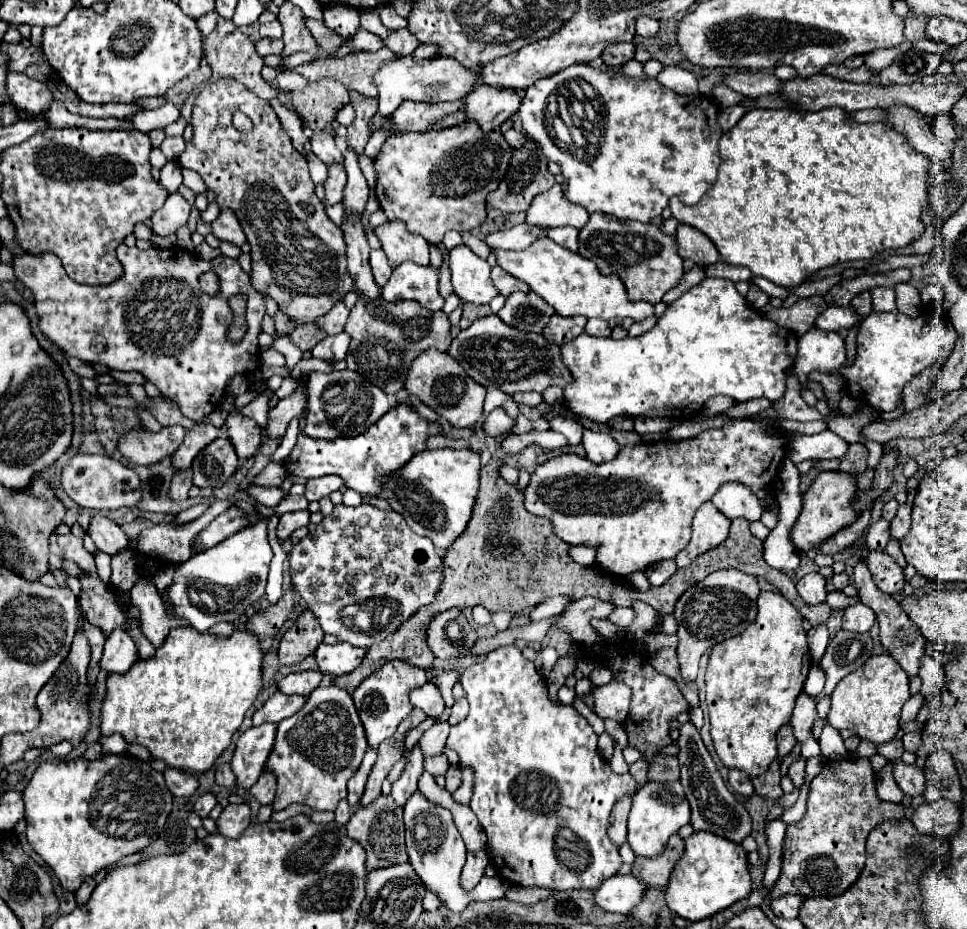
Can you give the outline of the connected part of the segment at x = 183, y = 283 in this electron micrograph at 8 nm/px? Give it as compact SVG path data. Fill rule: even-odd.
M125 243L117 247L117 257L123 265L121 279L101 287L73 283L61 267L61 259L53 253L19 255L13 259L13 269L17 281L33 291L39 327L51 341L81 361L141 371L157 389L163 389L163 395L179 403L187 419L201 421L219 407L225 385L233 375L257 369L257 335L265 315L261 293L251 287L249 275L239 267L237 259L203 261L179 247L141 251ZM205 271L219 275L221 293L217 297L195 291L201 289L199 275ZM231 295L247 297L247 331L237 343L227 337L229 327L235 323L229 307ZM99 335L105 339L105 349L95 353L91 343Z

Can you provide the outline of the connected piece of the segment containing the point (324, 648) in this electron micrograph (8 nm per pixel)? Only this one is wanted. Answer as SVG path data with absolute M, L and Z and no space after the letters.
M321 643L321 647L317 647L315 651L319 671L325 675L351 673L361 665L363 657L365 657L365 649L353 647L349 643L335 643L335 645Z

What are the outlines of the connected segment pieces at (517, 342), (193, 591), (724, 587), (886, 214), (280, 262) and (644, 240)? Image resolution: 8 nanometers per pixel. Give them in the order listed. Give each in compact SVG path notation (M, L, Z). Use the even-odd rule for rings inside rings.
M489 315L485 319L477 319L469 329L461 331L453 343L449 345L447 353L459 361L459 365L463 365L465 373L475 379L479 385L483 387L495 387L501 389L503 393L515 393L515 391L543 391L549 385L559 385L565 387L571 381L569 371L565 369L565 365L561 363L561 351L557 345L551 345L543 335L539 333L525 333L525 331L517 331L505 323L501 323L501 319L497 319L497 315Z
M261 517L251 527L245 527L217 543L217 547L197 551L187 559L187 563L181 563L167 593L175 607L175 617L187 619L193 629L203 633L221 621L235 621L247 607L259 605L265 597L267 573L273 559L273 551L267 541L267 525L269 517Z
M725 569L707 575L701 583L689 587L675 605L675 617L677 617L677 655L681 665L681 677L685 681L695 681L699 659L703 653L719 643L719 637L729 639L745 631L757 615L757 597L759 597L759 585L753 575L741 573L737 569Z
M829 107L823 111L815 111L815 113L805 111L803 115L799 111L789 111L789 109L777 109L777 111L775 109L749 109L733 129L723 133L719 141L719 155L721 155L721 165L719 165L717 183L701 197L697 205L691 205L691 207L683 205L677 197L673 197L669 201L671 213L677 221L691 225L699 229L701 233L705 233L715 243L725 263L749 267L755 277L763 277L767 281L773 281L775 285L797 287L819 269L831 267L835 263L855 261L855 259L871 259L875 253L891 249L891 247L905 247L911 241L919 239L921 233L925 231L921 223L921 209L927 203L925 173L927 173L929 161L919 151L913 151L913 147L907 145L905 135L901 135L899 131L893 131L893 127L889 127L887 123L861 123L859 125L841 107Z
M219 79L197 93L191 125L193 137L187 143L185 151L177 157L177 163L201 175L207 189L215 193L215 203L219 205L219 209L231 209L237 215L247 235L247 243L251 245L253 287L261 293L271 293L271 279L267 275L269 269L263 269L271 265L275 273L279 271L285 275L279 283L281 297L275 299L283 311L289 311L289 315L301 323L311 323L313 319L325 315L337 301L341 301L353 289L353 281L347 273L343 231L325 215L325 207L317 199L315 185L309 177L307 159L293 147L291 137L283 129L273 107L263 99L257 99L257 95L253 95L247 87L241 87L241 83L237 83L235 79ZM237 111L245 113L253 121L251 135L239 135L235 131L231 119ZM263 249L275 249L275 255L263 255Z
M593 213L589 217L589 223L579 231L579 253L585 259L591 259L599 267L601 275L615 273L625 283L629 301L647 301L647 303L655 305L683 277L683 259L677 255L677 241L675 241L675 237L661 233L661 229L651 225L651 223L617 221L613 217L603 215L603 213Z

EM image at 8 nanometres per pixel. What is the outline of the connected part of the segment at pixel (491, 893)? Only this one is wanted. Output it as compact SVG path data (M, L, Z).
M419 789L409 795L405 803L405 843L407 843L407 853L409 853L409 863L413 865L415 873L421 877L421 881L435 891L441 901L451 909L451 911L463 911L469 901L491 901L491 899L501 899L505 897L505 891L509 889L510 884L501 879L498 875L495 877L483 876L477 887L473 891L463 891L459 887L459 873L461 867L465 865L465 843L453 823L451 811L445 807L431 803Z

